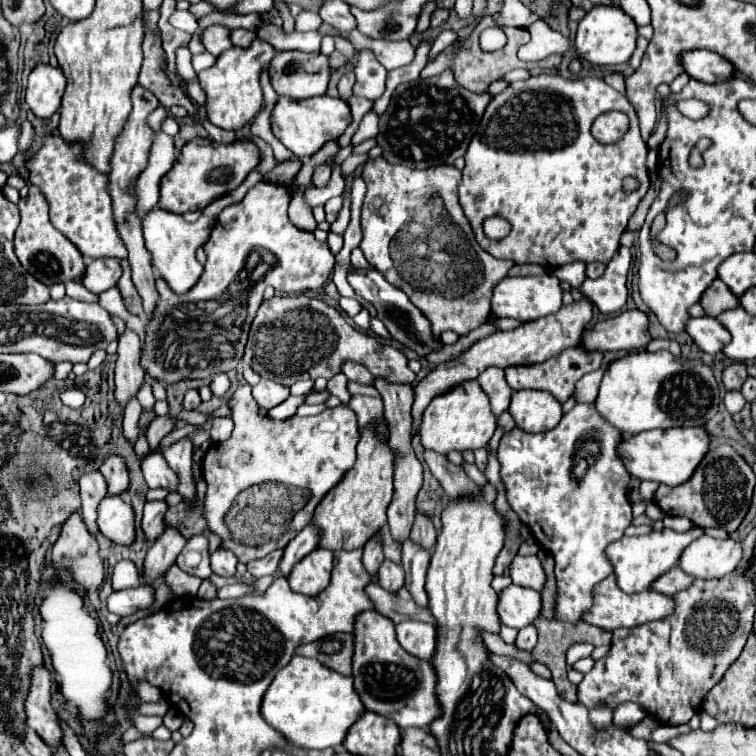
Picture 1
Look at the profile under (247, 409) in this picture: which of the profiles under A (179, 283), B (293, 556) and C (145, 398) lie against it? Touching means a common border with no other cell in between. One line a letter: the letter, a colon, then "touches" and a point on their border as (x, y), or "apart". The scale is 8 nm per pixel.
A: apart
B: touches (297, 533)
C: apart

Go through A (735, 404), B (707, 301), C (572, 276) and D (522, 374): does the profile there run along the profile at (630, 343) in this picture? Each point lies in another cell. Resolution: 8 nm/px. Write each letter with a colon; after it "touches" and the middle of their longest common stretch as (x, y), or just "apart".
A: apart
B: apart
C: apart
D: touches (592, 348)

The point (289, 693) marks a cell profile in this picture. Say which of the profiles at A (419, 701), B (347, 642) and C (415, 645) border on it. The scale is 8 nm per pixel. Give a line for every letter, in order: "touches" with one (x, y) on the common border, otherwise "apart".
A: touches (358, 693)
B: touches (323, 663)
C: apart

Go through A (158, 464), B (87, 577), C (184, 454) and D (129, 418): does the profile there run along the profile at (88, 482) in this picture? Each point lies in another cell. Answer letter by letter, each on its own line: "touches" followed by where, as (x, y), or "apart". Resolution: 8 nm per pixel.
A: apart
B: touches (85, 524)
C: apart
D: apart

